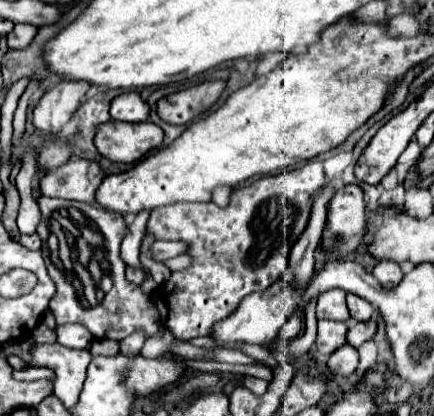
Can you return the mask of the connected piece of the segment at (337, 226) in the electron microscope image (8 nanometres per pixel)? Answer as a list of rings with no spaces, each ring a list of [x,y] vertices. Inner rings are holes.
[[[348,184],[340,188],[334,198],[330,200],[328,208],[328,222],[322,232],[322,248],[334,252],[340,260],[350,260],[356,248],[360,246],[362,236],[366,234],[366,204],[364,204],[364,192],[358,184]]]

